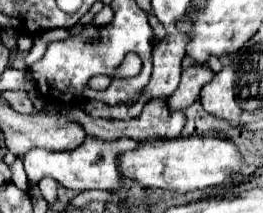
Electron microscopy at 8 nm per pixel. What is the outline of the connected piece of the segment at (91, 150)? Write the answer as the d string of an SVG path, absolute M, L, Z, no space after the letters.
M88 135L86 141L76 147L74 151L62 151L62 153L50 153L46 149L32 149L24 157L24 169L28 173L28 179L32 183L38 183L44 175L54 177L62 187L72 191L86 191L86 189L104 189L104 191L122 191L120 175L116 169L116 157L118 153L124 153L128 149L134 149L136 143L132 139L120 139L120 141L106 141L94 135Z

